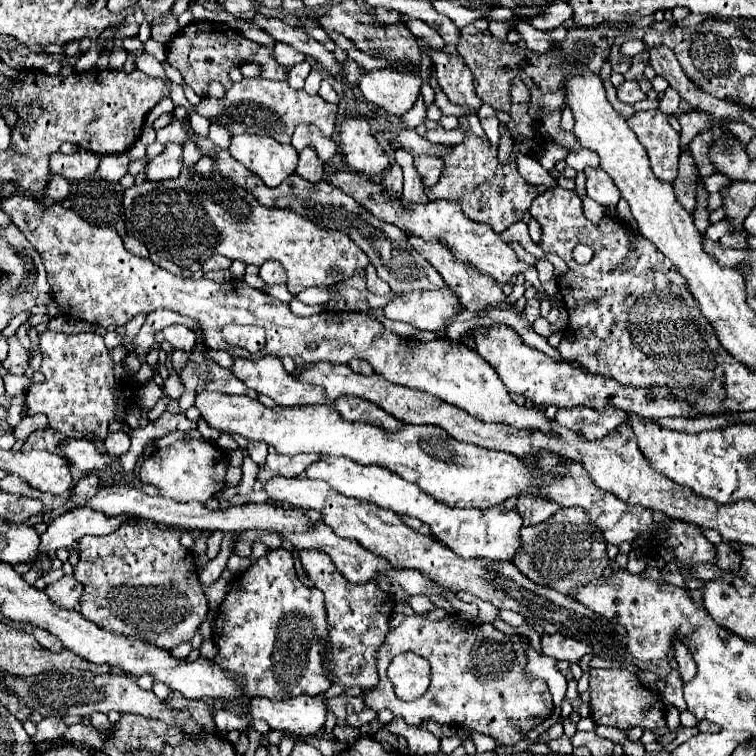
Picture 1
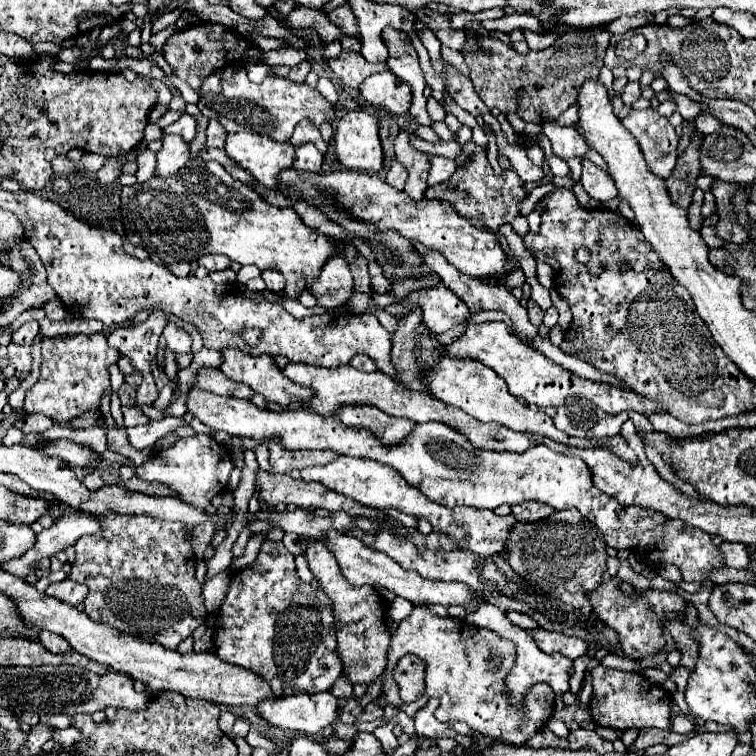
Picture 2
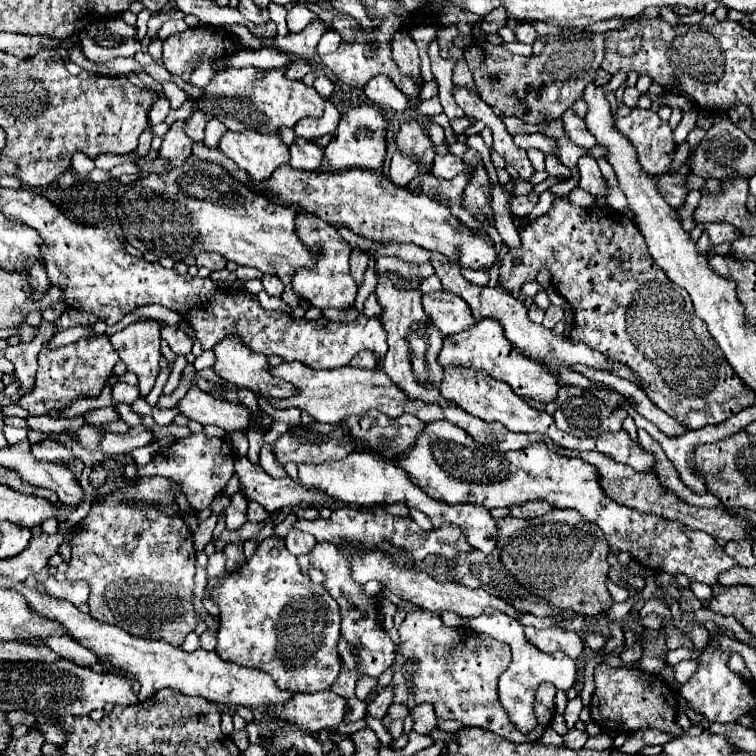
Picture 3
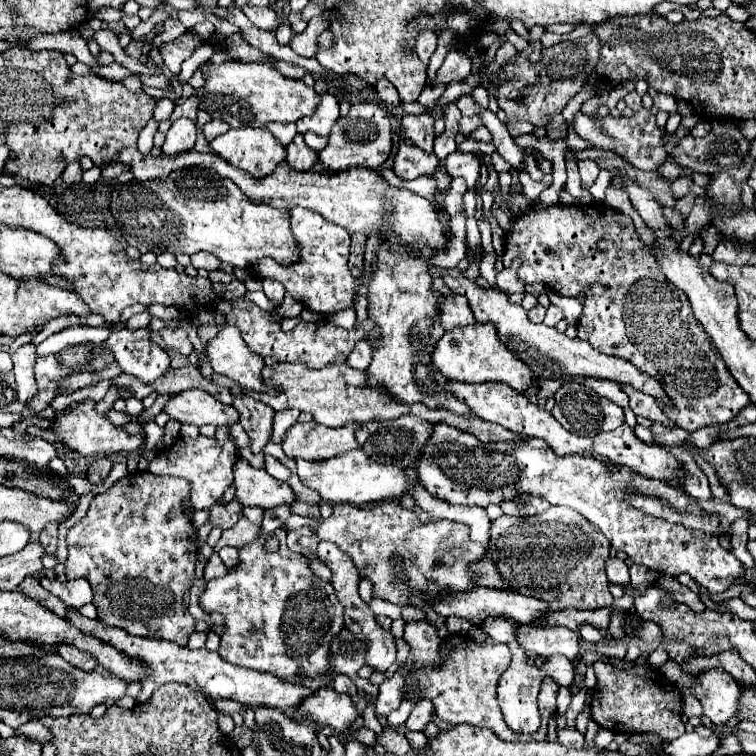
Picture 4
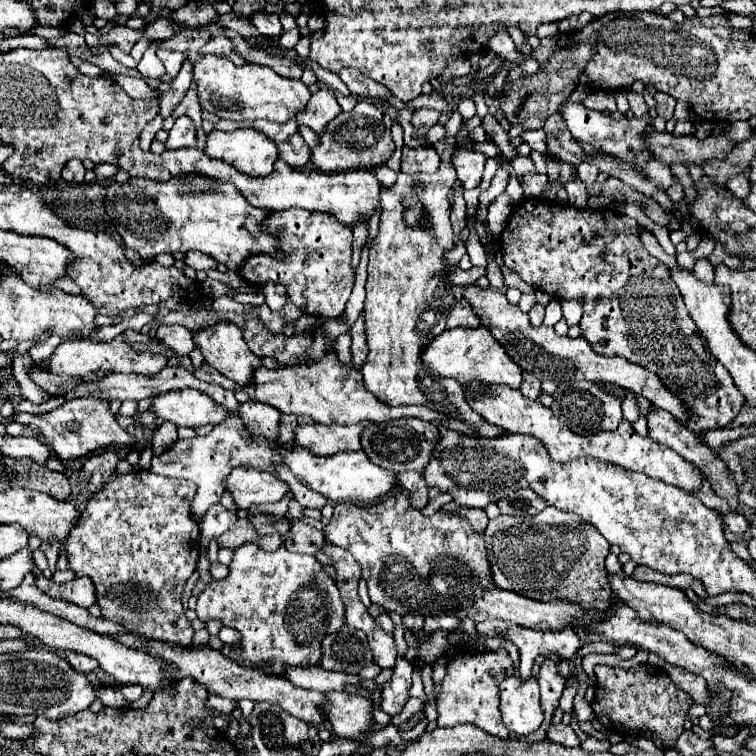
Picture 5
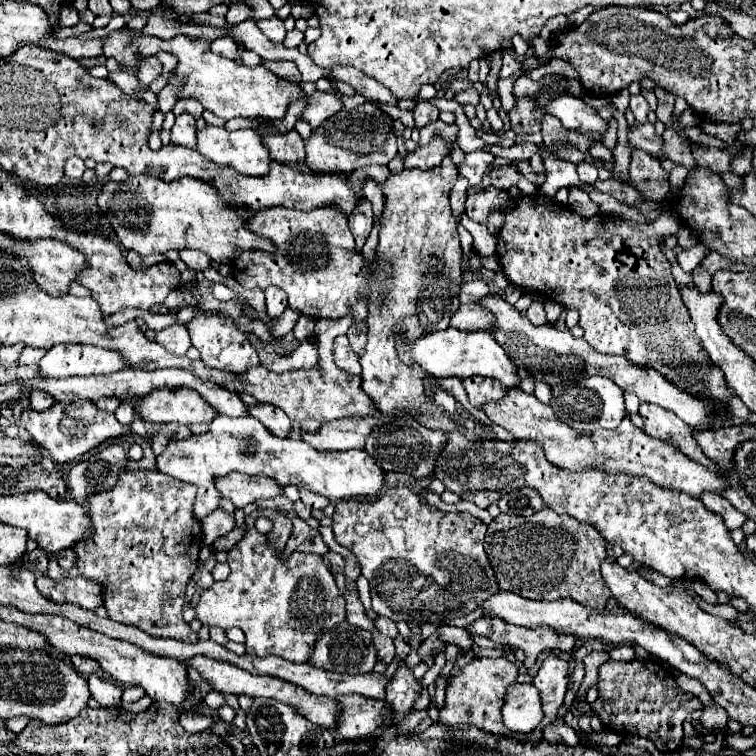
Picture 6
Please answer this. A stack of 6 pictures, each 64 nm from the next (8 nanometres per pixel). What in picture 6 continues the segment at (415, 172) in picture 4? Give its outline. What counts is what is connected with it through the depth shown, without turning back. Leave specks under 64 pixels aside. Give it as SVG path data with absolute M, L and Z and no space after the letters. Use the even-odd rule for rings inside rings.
M436 136L430 144L420 146L416 150L408 150L408 156L404 160L406 168L434 168L438 166L446 156L450 156L450 146L444 138Z

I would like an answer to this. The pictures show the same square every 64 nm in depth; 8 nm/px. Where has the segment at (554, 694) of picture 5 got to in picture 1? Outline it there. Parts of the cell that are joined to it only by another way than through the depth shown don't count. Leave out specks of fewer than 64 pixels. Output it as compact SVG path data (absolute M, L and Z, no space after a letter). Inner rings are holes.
M422 614L406 616L398 628L388 634L384 648L378 656L380 682L374 690L366 692L366 706L380 712L390 708L394 716L402 716L408 724L418 726L422 720L430 718L440 724L466 726L480 734L496 738L498 744L518 744L526 734L536 728L546 716L554 712L552 694L544 680L520 680L520 664L514 660L524 656L520 640L506 636L490 624L474 624L462 620L460 616L446 616L444 620L428 620ZM418 650L432 666L432 682L428 692L414 700L402 702L396 698L386 668L396 654Z

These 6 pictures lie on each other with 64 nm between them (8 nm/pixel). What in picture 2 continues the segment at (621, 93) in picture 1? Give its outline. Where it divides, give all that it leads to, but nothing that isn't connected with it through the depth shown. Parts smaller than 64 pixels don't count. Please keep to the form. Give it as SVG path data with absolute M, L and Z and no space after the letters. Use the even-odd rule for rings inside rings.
M628 82L626 88L624 88L624 92L622 92L624 104L632 106L632 102L638 100L638 98L640 98L640 86L638 86L638 82Z

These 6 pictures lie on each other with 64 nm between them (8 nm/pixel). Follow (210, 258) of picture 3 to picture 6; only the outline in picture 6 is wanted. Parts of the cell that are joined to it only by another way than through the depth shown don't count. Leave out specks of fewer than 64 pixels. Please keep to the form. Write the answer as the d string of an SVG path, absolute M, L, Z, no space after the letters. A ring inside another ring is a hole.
M184 248L184 250L180 250L178 254L180 254L180 260L182 260L190 270L194 270L194 272L206 270L206 268L210 266L210 256L204 254L204 252L200 252L200 250L188 250L188 248Z

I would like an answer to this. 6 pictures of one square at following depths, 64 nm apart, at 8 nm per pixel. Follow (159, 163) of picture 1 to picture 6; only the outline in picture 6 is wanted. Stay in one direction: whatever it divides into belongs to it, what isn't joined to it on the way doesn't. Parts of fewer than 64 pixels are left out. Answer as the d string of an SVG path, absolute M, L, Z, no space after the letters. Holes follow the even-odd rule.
M184 112L176 116L176 124L172 128L172 144L194 148L196 146L196 120L192 114Z

